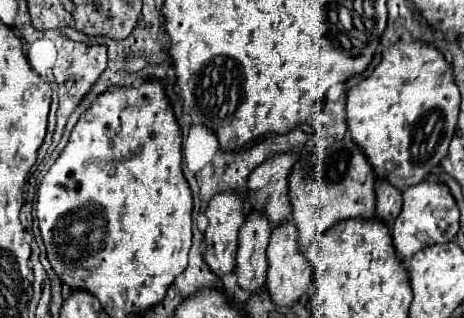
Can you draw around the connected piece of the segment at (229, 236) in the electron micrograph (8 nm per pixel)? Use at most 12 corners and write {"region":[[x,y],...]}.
{"region":[[236,191],[206,207],[204,261],[214,273],[236,265],[244,201]]}

